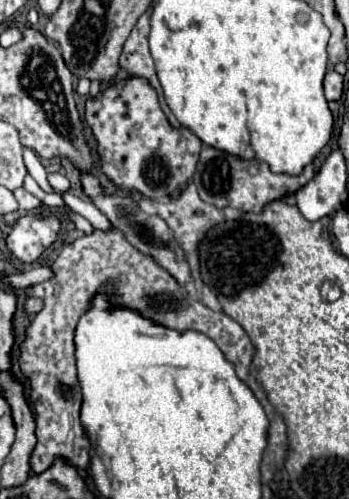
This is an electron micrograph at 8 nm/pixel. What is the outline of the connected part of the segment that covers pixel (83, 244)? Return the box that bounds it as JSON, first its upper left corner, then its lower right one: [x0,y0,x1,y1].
[21,227,287,483]

